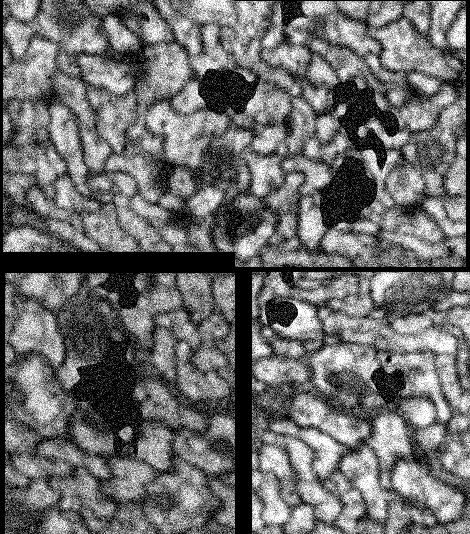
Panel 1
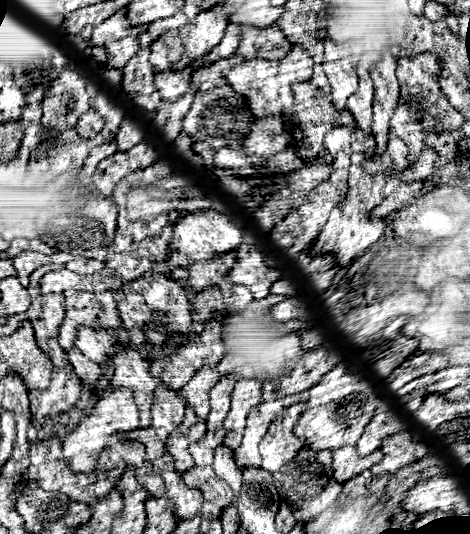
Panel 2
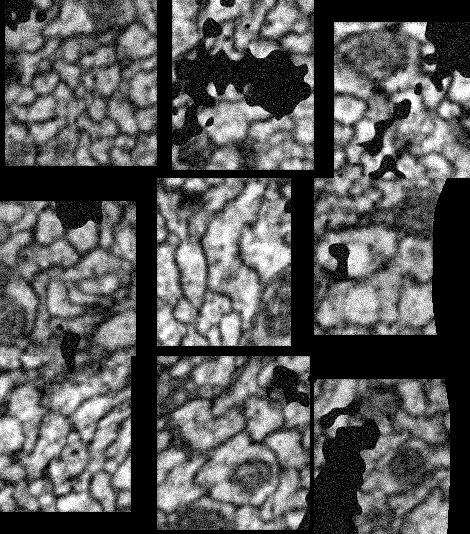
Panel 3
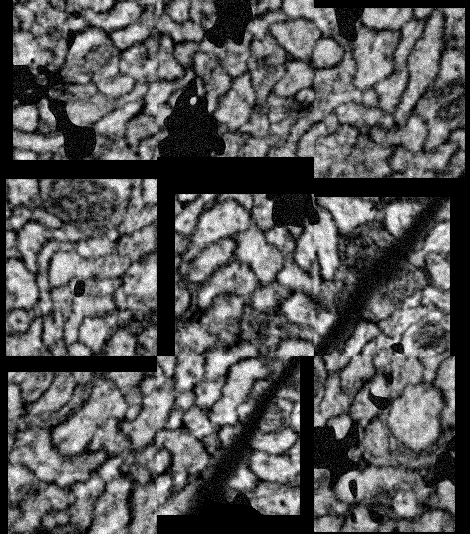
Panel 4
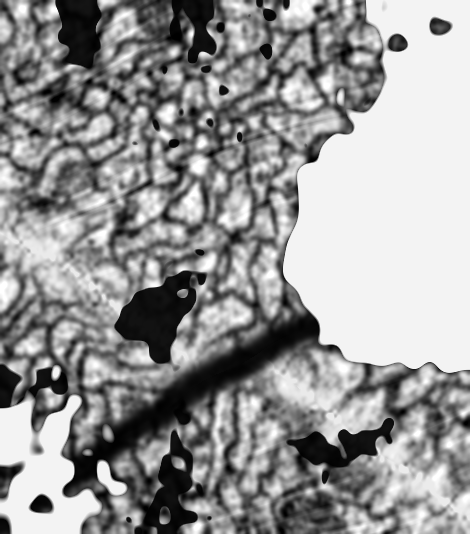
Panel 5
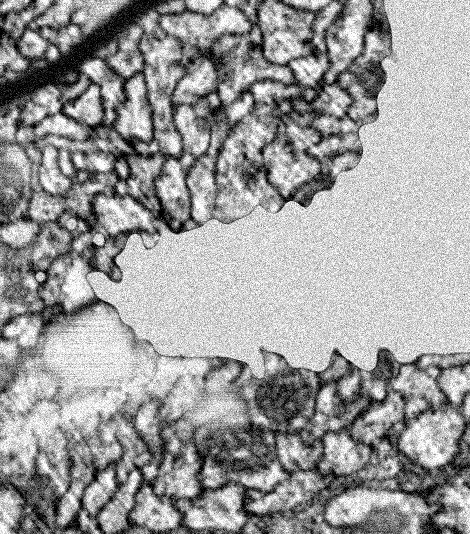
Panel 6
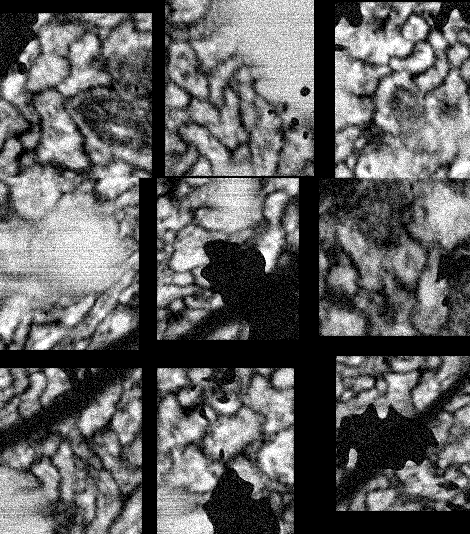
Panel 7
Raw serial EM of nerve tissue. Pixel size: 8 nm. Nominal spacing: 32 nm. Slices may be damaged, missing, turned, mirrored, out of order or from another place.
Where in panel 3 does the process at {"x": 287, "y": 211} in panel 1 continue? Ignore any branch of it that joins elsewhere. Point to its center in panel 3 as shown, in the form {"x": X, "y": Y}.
{"x": 108, "y": 213}

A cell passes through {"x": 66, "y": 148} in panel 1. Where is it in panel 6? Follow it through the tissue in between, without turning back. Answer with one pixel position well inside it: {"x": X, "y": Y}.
{"x": 344, "y": 41}

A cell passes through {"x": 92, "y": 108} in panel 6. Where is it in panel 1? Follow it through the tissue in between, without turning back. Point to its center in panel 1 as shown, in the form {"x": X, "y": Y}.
{"x": 313, "y": 225}

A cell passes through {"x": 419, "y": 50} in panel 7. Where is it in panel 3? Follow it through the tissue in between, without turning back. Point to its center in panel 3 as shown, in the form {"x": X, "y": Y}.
{"x": 44, "y": 109}

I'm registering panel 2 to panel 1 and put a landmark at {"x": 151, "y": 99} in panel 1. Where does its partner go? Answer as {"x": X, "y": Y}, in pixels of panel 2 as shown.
{"x": 311, "y": 46}

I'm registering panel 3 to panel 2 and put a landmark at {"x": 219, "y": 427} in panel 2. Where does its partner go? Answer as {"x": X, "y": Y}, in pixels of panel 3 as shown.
{"x": 99, "y": 455}

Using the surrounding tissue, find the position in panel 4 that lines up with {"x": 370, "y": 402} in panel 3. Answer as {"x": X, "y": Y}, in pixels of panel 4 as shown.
{"x": 400, "y": 282}

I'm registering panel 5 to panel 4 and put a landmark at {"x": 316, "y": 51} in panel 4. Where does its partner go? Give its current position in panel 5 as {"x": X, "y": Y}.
{"x": 321, "y": 118}

